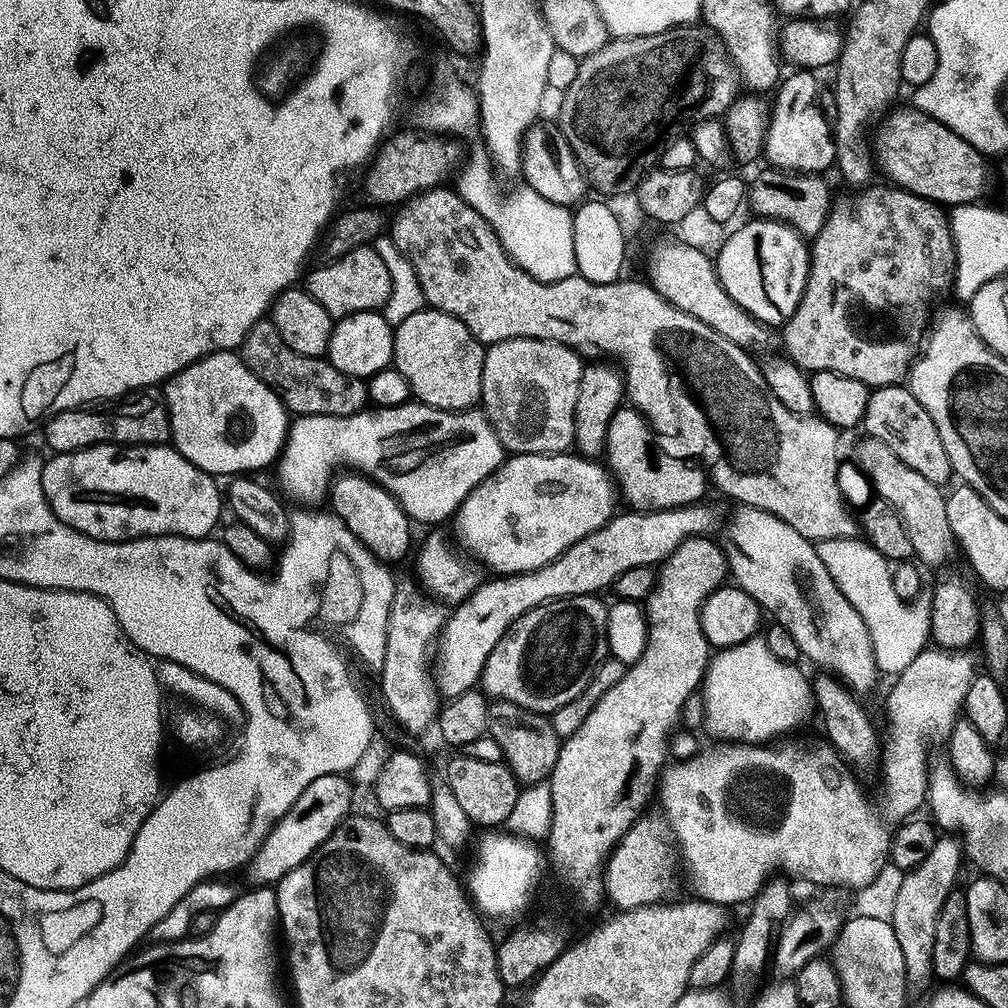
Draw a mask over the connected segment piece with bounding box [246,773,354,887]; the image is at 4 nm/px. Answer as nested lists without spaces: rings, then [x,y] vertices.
[[[332,773],[314,779],[290,810],[272,828],[246,866],[246,873],[253,885],[267,887],[296,869],[320,848],[322,842],[343,825],[352,804],[354,790],[350,779],[343,773]]]

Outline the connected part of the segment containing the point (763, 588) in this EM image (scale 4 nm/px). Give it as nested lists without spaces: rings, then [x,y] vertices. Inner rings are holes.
[[[743,506],[735,510],[737,512],[733,514],[732,521],[724,532],[724,540],[722,539],[722,547],[728,555],[728,571],[731,579],[746,594],[752,595],[761,609],[767,615],[769,612],[773,616],[771,619],[775,623],[790,630],[790,634],[798,642],[801,657],[809,656],[817,664],[817,669],[827,670],[856,694],[870,691],[876,684],[878,669],[874,662],[874,650],[870,634],[866,630],[866,622],[862,622],[858,610],[854,610],[854,606],[846,602],[842,590],[838,590],[834,578],[830,578],[830,570],[822,566],[822,558],[818,558],[816,553],[816,544],[802,538],[802,534],[798,534],[794,526],[782,522],[766,510]]]

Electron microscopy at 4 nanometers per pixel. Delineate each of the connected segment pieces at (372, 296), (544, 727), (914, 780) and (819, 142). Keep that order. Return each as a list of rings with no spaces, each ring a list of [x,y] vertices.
[[[375,247],[350,250],[350,254],[341,260],[324,262],[319,266],[321,268],[307,273],[306,290],[318,302],[322,302],[322,306],[333,318],[383,309],[390,298],[390,274],[386,271],[386,262],[378,258]]]
[[[492,700],[488,706],[488,735],[498,742],[503,763],[508,765],[521,785],[543,784],[551,777],[554,762],[558,762],[562,737],[554,734],[552,721],[545,713],[514,706],[514,702]]]
[[[929,646],[891,681],[892,689],[889,690],[888,701],[884,704],[884,716],[888,719],[888,741],[885,739],[882,744],[882,765],[884,764],[884,812],[895,822],[919,813],[916,811],[925,807],[930,771],[928,743],[931,740],[947,741],[952,727],[961,719],[966,690],[970,690],[970,682],[974,682],[978,675],[976,660],[972,654],[968,650]]]
[[[808,70],[793,71],[793,76],[785,75],[779,81],[775,89],[776,101],[771,101],[771,116],[769,118],[768,133],[765,134],[763,148],[763,159],[768,159],[773,169],[782,172],[794,172],[797,174],[824,174],[836,162],[836,138],[834,135],[834,124],[824,113],[820,105],[820,84],[815,80],[813,73]]]

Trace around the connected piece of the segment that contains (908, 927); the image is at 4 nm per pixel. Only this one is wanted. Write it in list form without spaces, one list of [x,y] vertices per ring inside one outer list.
[[[944,834],[937,839],[925,860],[912,871],[905,871],[902,878],[891,924],[905,958],[905,978],[913,989],[924,988],[934,980],[931,960],[934,953],[934,934],[943,903],[957,887],[960,860],[962,861],[961,841],[955,835]]]

